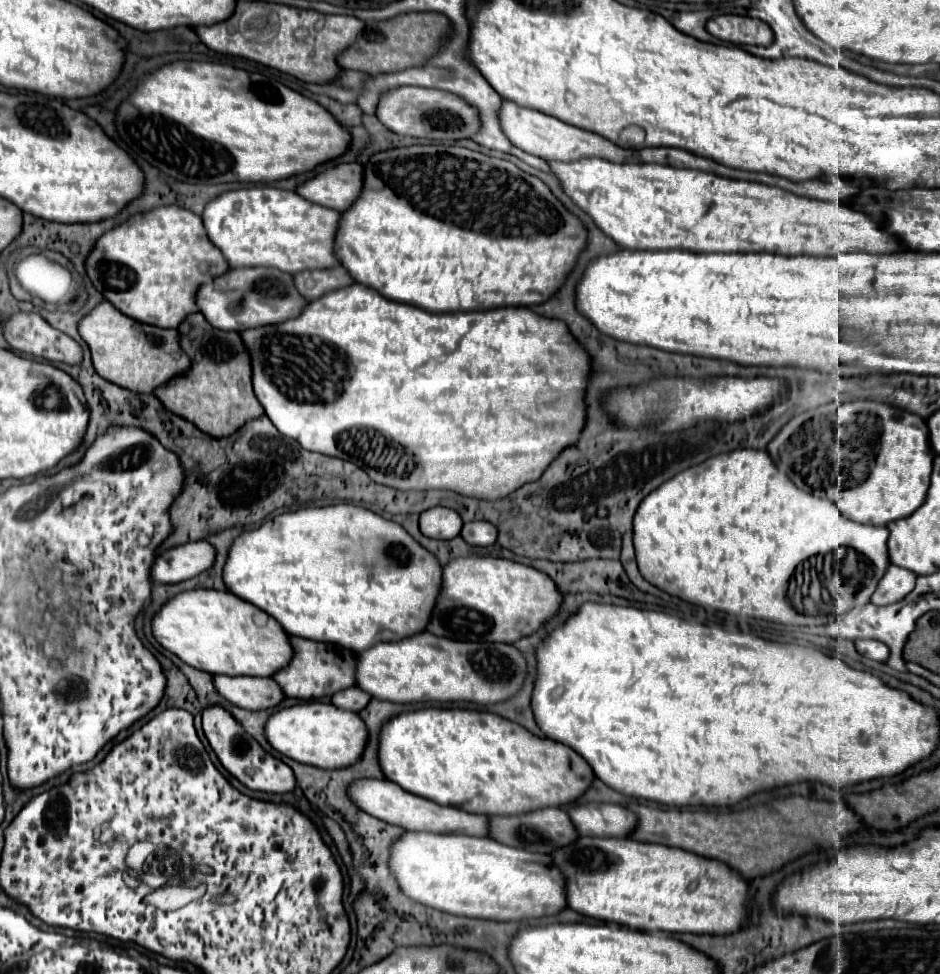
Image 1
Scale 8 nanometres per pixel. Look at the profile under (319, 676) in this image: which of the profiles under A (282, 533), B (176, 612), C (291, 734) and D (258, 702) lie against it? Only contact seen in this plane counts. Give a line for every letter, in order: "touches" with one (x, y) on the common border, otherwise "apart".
A: touches (342, 646)
B: touches (291, 658)
C: touches (313, 700)
D: touches (279, 685)

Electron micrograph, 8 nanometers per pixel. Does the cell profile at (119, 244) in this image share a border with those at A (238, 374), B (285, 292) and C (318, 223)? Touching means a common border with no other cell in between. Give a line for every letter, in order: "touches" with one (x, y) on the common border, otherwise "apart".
A: touches (186, 317)
B: touches (207, 283)
C: touches (214, 243)

